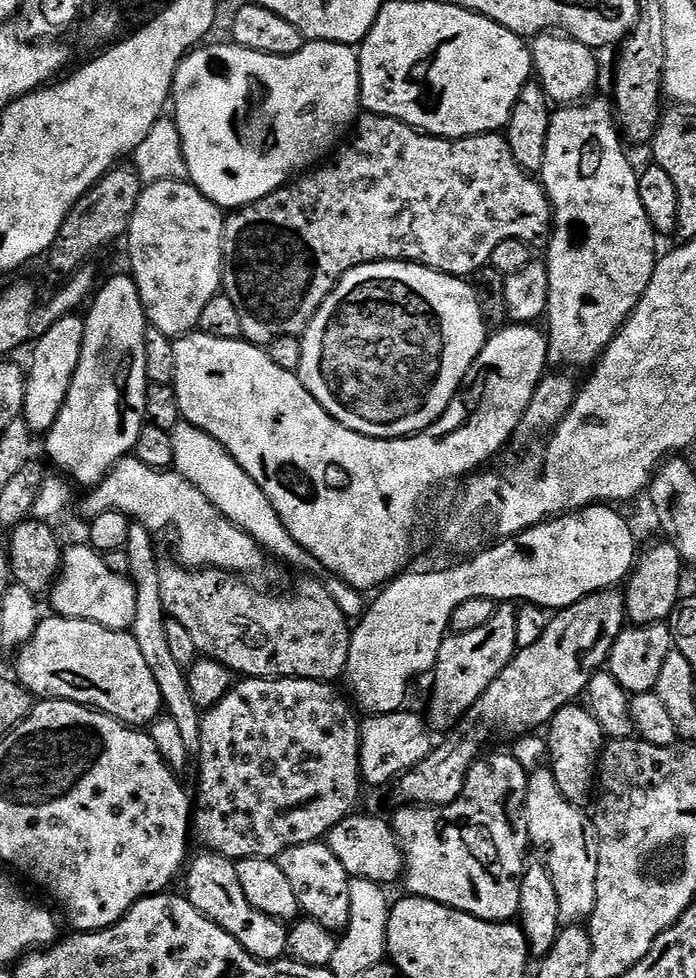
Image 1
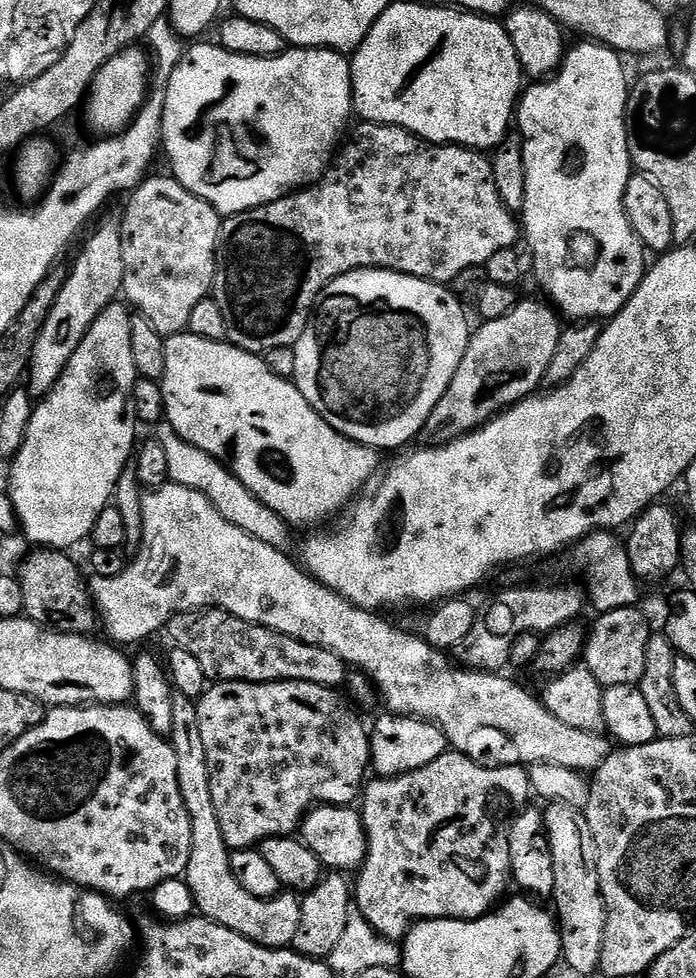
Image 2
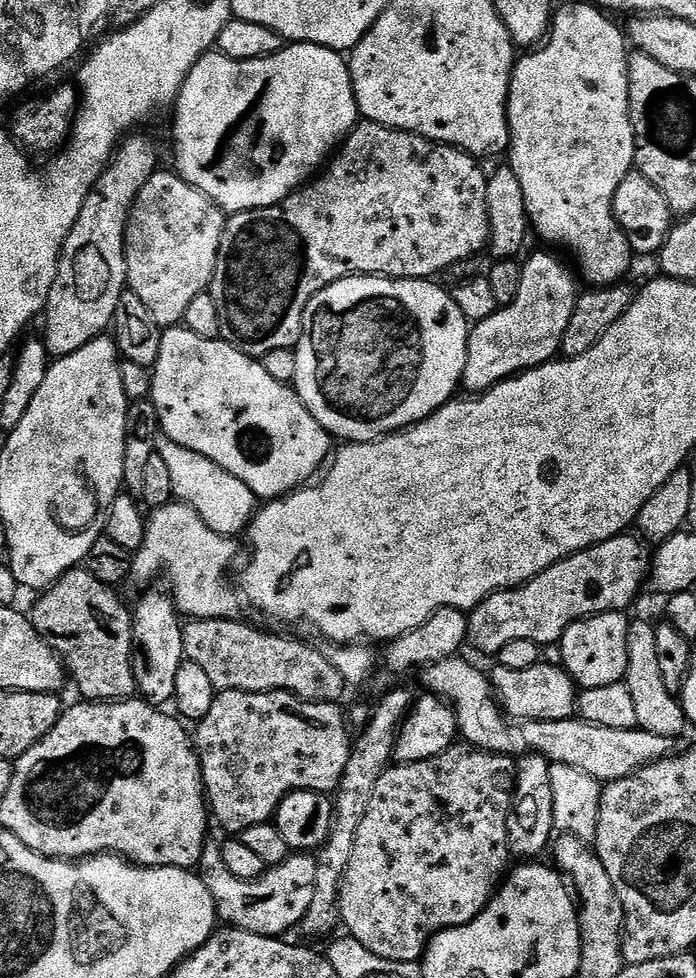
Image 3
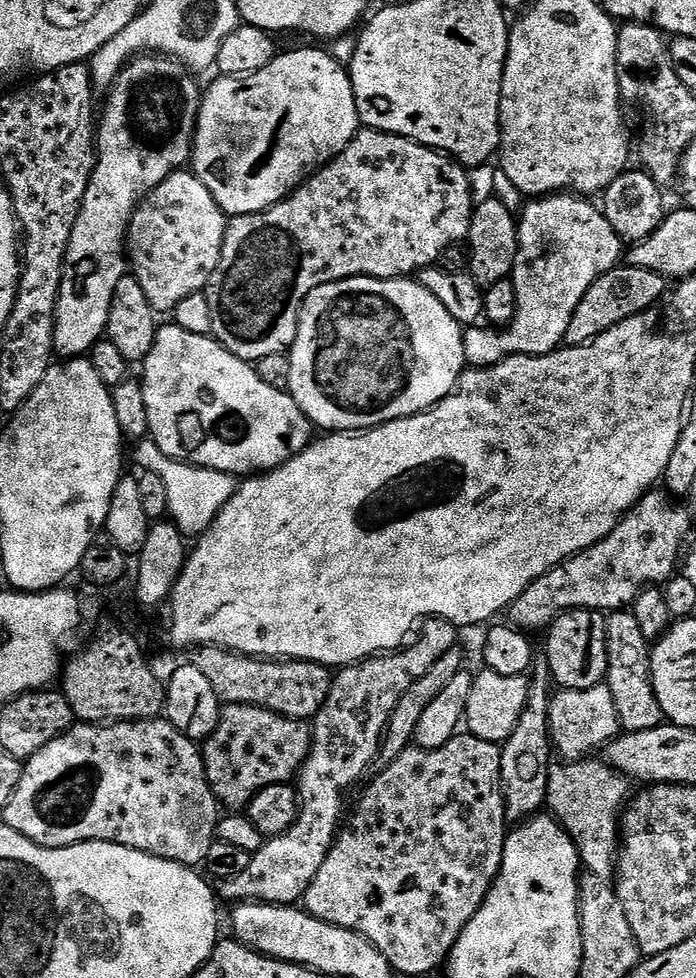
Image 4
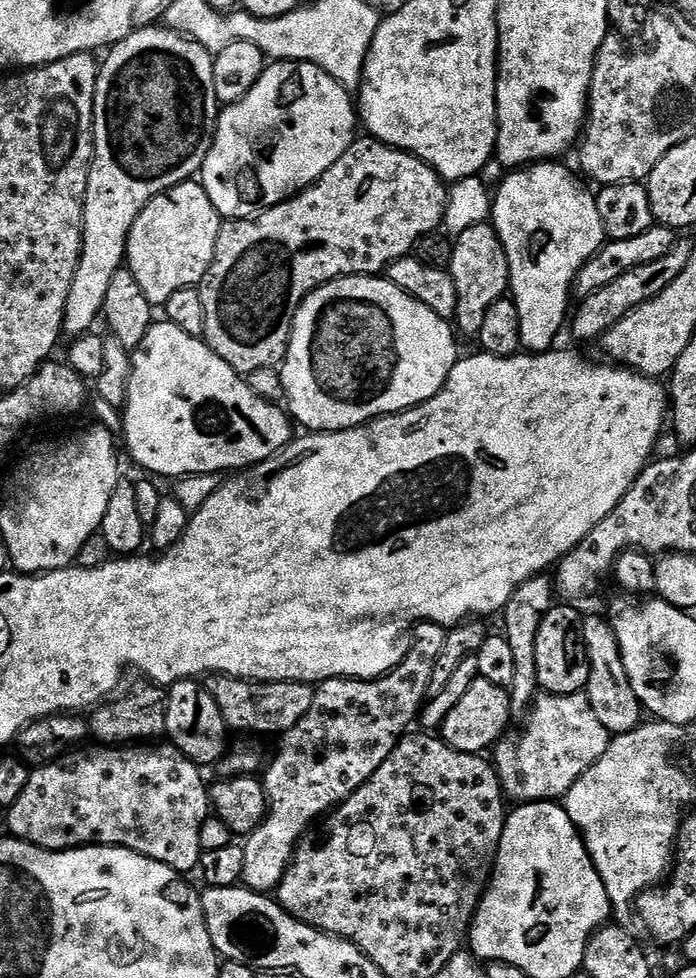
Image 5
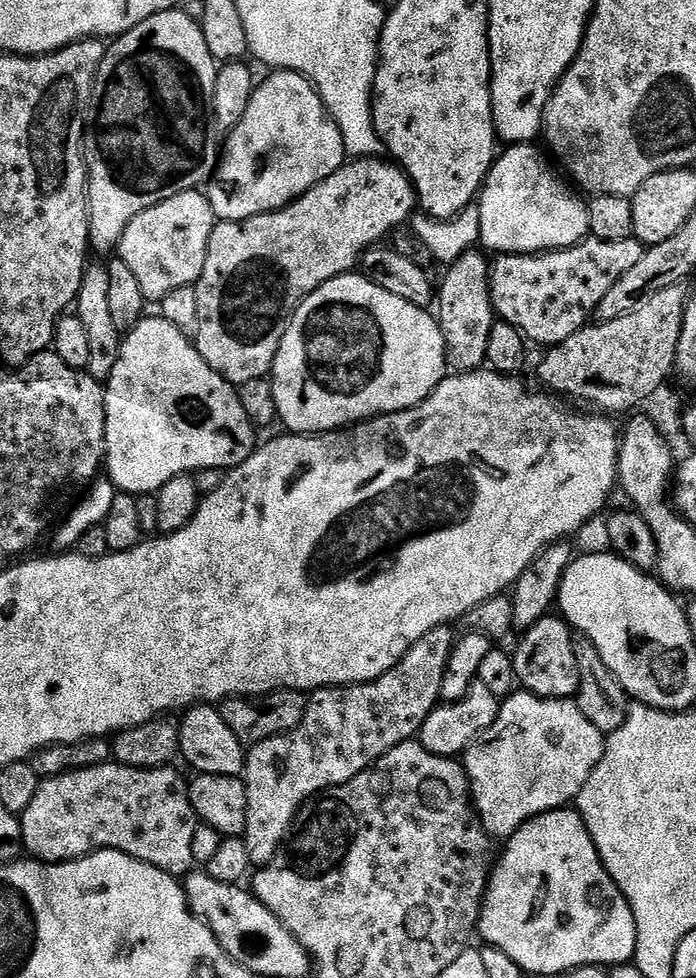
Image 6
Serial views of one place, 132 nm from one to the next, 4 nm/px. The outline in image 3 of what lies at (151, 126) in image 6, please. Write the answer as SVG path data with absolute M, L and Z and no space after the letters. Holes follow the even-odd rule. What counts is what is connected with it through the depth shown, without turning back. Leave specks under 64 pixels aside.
M132 134L117 147L115 156L108 163L108 168L94 182L90 194L86 194L86 202L82 202L82 214L78 214L78 222L70 230L64 248L60 252L58 270L54 278L54 286L50 290L48 307L42 313L44 333L42 339L52 358L69 356L74 350L82 350L86 342L103 336L111 329L114 310L118 306L118 298L125 292L128 283L126 258L124 257L124 231L130 210L134 206L134 198L142 186L158 171L156 164L156 144L144 136Z

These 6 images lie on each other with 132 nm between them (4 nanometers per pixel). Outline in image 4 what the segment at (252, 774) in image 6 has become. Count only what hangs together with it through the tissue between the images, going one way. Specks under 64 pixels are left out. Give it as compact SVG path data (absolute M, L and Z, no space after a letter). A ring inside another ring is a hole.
M425 619L419 632L420 637L416 641L413 639L407 646L391 654L381 654L361 660L359 664L350 664L335 673L330 694L322 710L318 710L318 714L310 724L312 753L306 758L306 762L298 773L300 815L292 823L290 830L286 830L280 836L265 839L259 850L252 853L252 861L250 866L246 866L244 873L238 874L238 878L223 881L219 885L218 892L223 899L225 896L226 899L232 900L231 902L285 906L292 906L303 901L310 882L314 882L314 874L322 870L322 862L328 857L328 850L338 835L342 817L345 815L344 795L363 778L364 771L368 767L371 769L375 765L376 756L380 752L380 743L384 740L384 731L388 729L390 716L394 708L398 706L398 700L402 698L402 694L406 694L406 690L410 690L410 686L414 686L414 682L418 682L418 678L425 676L434 667L434 662L438 662L438 658L442 658L446 650L457 647L458 629L449 620Z

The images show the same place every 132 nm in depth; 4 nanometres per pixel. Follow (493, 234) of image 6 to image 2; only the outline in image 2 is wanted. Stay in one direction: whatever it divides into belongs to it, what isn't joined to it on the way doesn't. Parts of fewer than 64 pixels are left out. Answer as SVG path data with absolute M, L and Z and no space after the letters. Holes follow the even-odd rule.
M521 299L510 314L497 320L483 321L479 325L481 328L477 332L475 329L471 333L466 354L446 390L446 394L442 394L442 402L438 402L438 406L434 406L434 410L426 422L422 433L423 439L428 439L425 441L437 445L457 440L459 436L465 436L468 432L487 424L488 421L499 416L505 408L511 408L519 400L525 400L526 397L533 395L539 389L536 387L545 383L544 375L550 366L550 357L554 355L554 349L558 346L562 323L560 324L561 317L558 315L557 309L549 306L543 299L541 300Z

